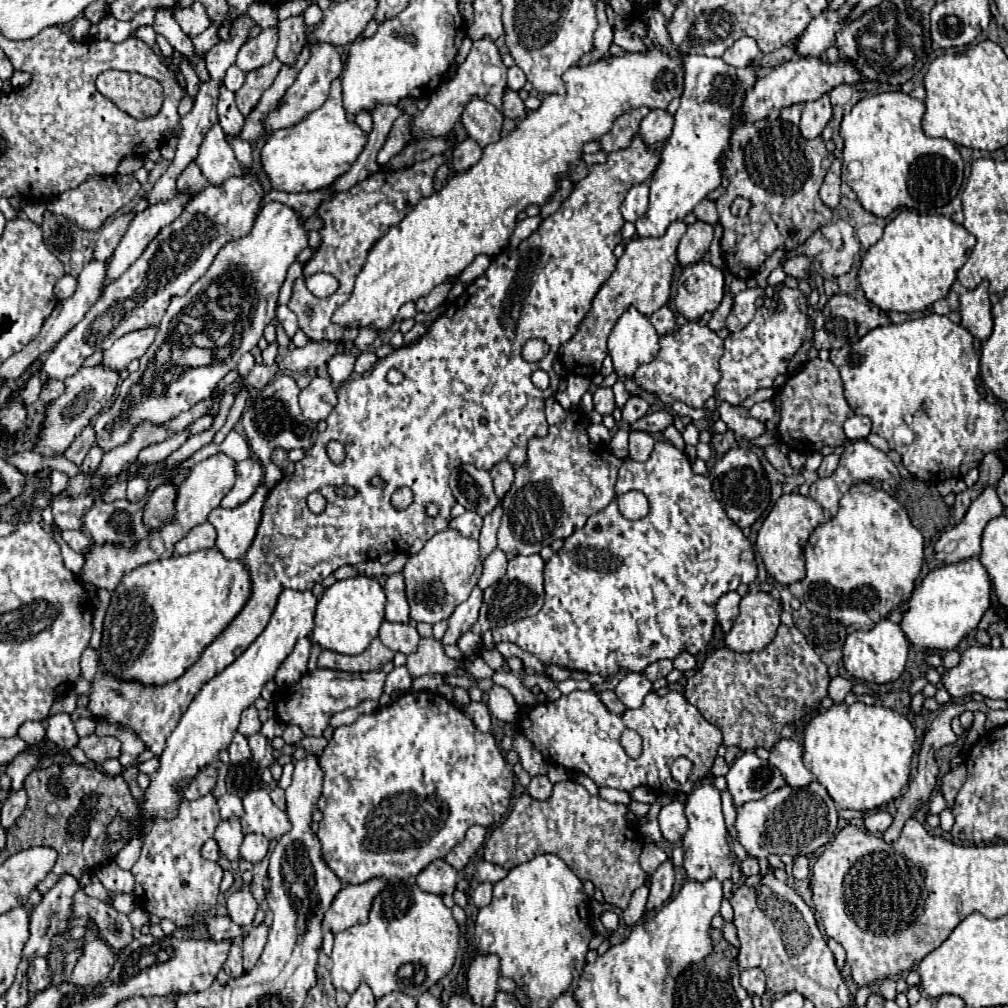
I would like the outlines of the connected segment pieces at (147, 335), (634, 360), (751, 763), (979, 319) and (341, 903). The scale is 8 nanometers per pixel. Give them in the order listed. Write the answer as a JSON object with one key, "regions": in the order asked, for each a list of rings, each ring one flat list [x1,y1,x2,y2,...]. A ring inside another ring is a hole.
{"regions":[[[157,327,139,329,139,331,133,331,133,333,123,335,121,339,117,339,113,343,111,349,103,351,101,365,105,369,117,371,117,373,123,371,133,359,139,359,149,349,149,345,153,343,155,335,157,335]],[[629,307,609,335,609,355,619,379,633,377,639,365,659,353,659,335,651,321,635,307]],[[743,753,737,757,725,779,735,807,761,799,785,785,781,773,777,773,773,765,759,759,755,753]],[[983,281,977,289,959,297,961,325,977,339,985,341,993,331,993,315,989,301,989,283]],[[381,879,365,881,359,885,345,885,323,917,325,929,335,935,357,923,365,923,371,909,371,901,383,889,383,885,385,883]]]}

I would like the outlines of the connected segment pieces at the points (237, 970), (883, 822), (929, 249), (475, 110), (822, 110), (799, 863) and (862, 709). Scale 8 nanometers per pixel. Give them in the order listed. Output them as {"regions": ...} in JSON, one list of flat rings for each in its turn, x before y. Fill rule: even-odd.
{"regions":[[[235,943,229,951,229,957,227,957,227,963,225,963,225,973,229,973,231,977,241,977,243,975,243,955,241,955,241,945]],[[877,811,877,813,871,813,867,815,865,819,865,829,873,835,881,835,883,831,889,829,889,825,893,823,893,817,887,813,887,811]],[[902,208,899,215,887,223,883,237,867,249,863,263,859,267,861,289,865,297,883,311,901,311,901,313,925,311,933,301,947,297,957,277,957,269,963,267,973,245,975,245,975,237,963,225,943,215,919,215,916,210]],[[475,95,467,103,467,107,461,115,461,121,463,121,467,135,473,141,477,141,479,147,487,147,489,143,497,143,501,139,503,115,491,103,487,103]],[[823,95,823,97,819,97,817,101,805,103,803,113,801,113,801,123,799,123,801,135,803,135,805,139,815,139,815,137,819,137,821,131,825,129,825,125,829,123,829,119,831,119,829,95]],[[795,857,795,863,793,863,793,877,803,881,803,879,809,879,809,863,807,863,807,857]],[[841,703,833,705,831,709,819,711,813,715,809,725,803,733,803,763,813,773,813,779,819,781,837,807,841,809,861,809,861,811,875,811,889,801,897,799,901,791,905,789,909,777,911,777,911,765,913,765,913,743,915,743,915,731,907,717,901,713,883,707,881,703,865,705,865,703]]]}

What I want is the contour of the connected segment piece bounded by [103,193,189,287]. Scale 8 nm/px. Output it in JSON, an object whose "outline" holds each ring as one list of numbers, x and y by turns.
{"outline":[[179,193,177,201,169,201,169,205,149,205,143,213,135,215,125,235,121,237,117,249,107,261,103,287,121,277,141,257,143,249,153,241,161,227,173,223,181,215,187,199,189,199,187,193]]}

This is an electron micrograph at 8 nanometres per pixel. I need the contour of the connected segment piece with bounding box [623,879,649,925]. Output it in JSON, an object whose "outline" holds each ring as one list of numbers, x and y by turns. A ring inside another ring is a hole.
{"outline":[[649,879,639,889,635,889,635,893,633,893,627,909,623,911,623,919,625,919,627,925,635,925,637,921,641,921,641,917,645,913,647,897,649,897]]}

